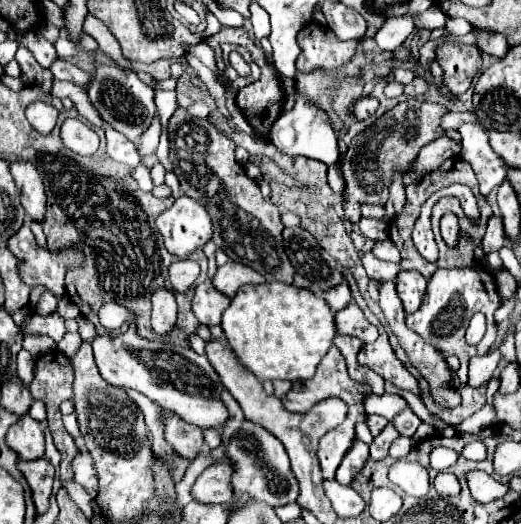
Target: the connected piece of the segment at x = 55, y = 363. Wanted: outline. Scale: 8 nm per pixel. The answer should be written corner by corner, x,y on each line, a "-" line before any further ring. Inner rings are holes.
53,350
53,352
47,352
43,356
37,358
35,362
35,378
29,386
29,392
33,396
33,400
39,400
45,404
47,408
47,428
53,436
53,444
55,448
59,450
61,454
61,480
73,480
73,472
71,472
71,460
77,456
77,446
73,442
73,438
69,436
69,432
63,428
63,422
61,422
61,414
59,414
59,404
63,400
69,400
71,398
71,386
73,386
73,374
71,374
71,364
67,362
67,356
59,350

